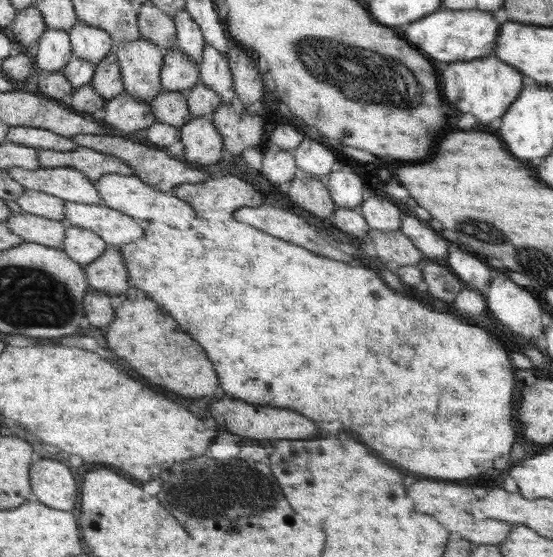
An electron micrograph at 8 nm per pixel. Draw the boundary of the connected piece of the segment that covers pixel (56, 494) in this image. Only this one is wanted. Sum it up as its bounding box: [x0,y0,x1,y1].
[31,460,79,512]

